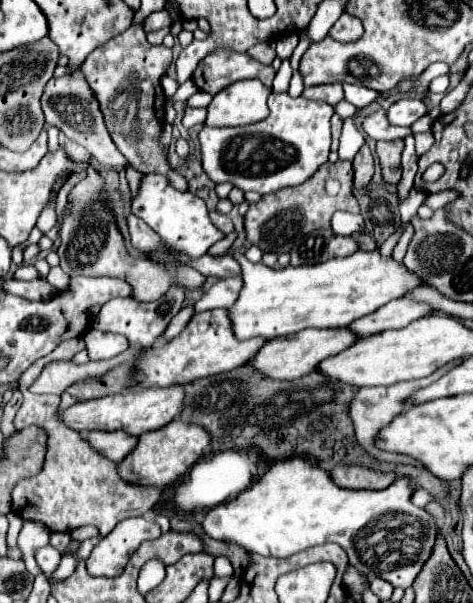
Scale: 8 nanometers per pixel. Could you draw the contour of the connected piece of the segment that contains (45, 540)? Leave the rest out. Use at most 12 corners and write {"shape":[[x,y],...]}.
{"shape":[[23,521],[17,547],[25,567],[41,573],[35,549],[49,545],[49,529],[37,521]]}

